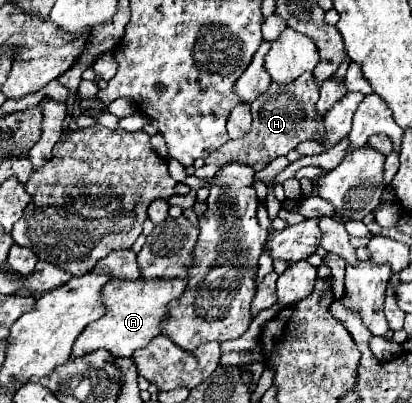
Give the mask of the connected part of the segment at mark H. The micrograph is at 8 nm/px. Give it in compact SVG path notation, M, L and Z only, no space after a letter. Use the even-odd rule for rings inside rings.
M303 73L289 85L271 83L271 87L259 95L253 107L253 129L243 139L229 140L205 159L202 168L195 171L195 176L201 179L214 177L217 171L231 160L249 163L255 171L263 169L271 159L287 155L299 141L317 139L325 135L323 119L315 113L315 103L319 99L319 87L313 79L313 73Z

